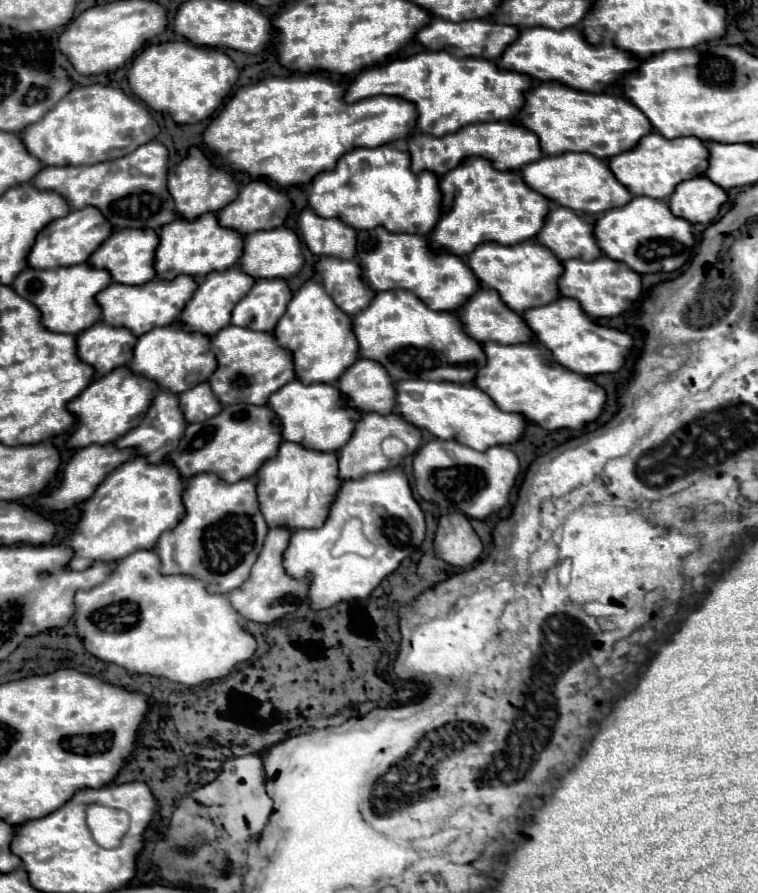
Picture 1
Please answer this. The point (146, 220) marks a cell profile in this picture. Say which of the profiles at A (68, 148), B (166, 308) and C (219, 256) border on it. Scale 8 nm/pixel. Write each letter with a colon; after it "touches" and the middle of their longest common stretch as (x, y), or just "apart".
A: touches (100, 161)
B: apart
C: touches (167, 223)

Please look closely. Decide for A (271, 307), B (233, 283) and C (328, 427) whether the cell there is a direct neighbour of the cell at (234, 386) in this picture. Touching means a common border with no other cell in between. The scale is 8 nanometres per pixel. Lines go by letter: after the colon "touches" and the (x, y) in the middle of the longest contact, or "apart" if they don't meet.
A: touches (250, 328)
B: touches (220, 330)
C: touches (279, 389)

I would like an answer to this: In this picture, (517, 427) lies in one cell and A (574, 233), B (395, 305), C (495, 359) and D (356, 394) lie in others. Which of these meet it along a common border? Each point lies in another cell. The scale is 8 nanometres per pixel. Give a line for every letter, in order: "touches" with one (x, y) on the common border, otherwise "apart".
A: apart
B: touches (435, 380)
C: touches (497, 405)
D: touches (395, 395)

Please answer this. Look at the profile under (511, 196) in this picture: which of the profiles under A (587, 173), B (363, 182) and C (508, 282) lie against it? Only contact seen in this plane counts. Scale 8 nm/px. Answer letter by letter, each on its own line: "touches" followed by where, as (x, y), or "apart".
A: touches (534, 189)
B: touches (441, 206)
C: touches (498, 243)

